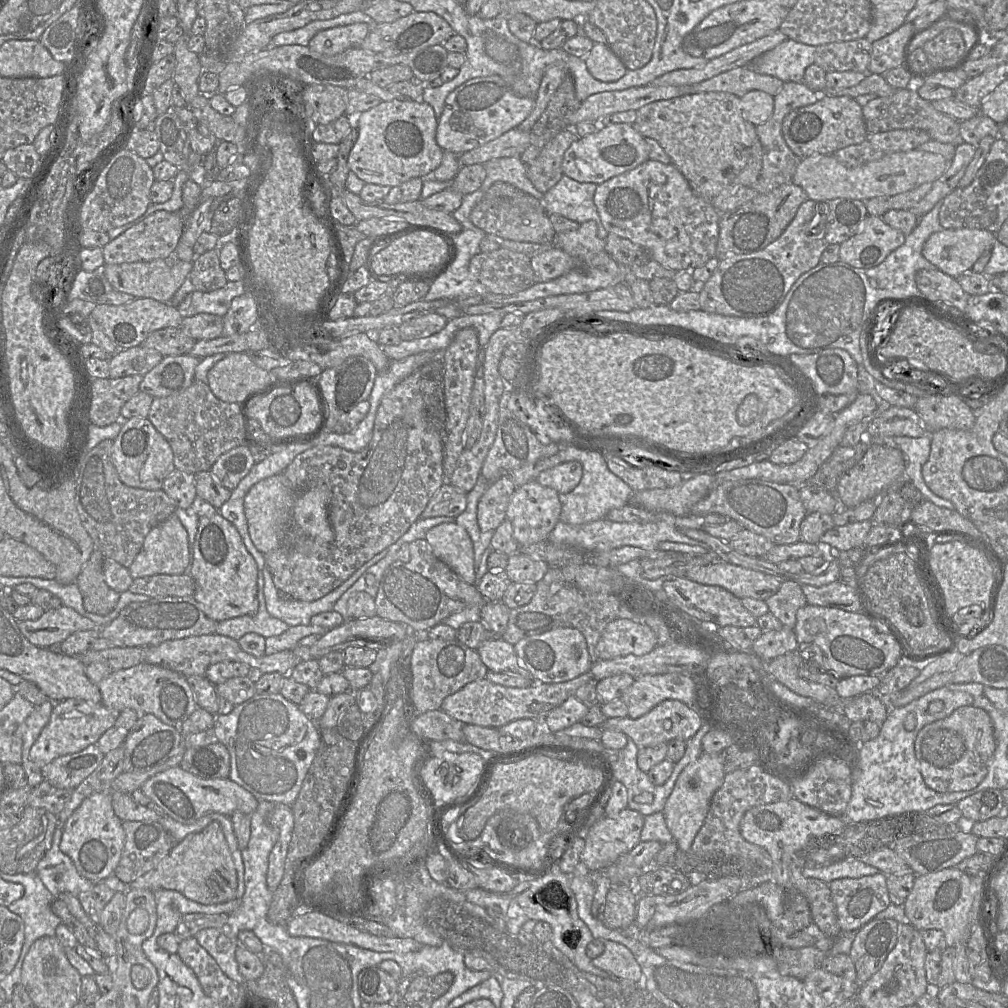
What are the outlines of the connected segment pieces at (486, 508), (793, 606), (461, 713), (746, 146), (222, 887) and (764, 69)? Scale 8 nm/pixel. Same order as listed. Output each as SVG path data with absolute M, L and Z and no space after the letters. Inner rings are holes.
M510 475L490 483L477 507L477 521L481 531L495 531L506 519L506 511L515 490Z
M782 580L779 590L765 600L769 612L784 627L794 629L796 613L807 604L801 585L793 580Z
M590 672L581 674L575 679L559 683L536 683L526 688L505 687L483 678L466 684L460 690L447 696L441 704L440 710L455 720L464 724L483 727L501 727L514 720L522 718L543 719L552 709L561 705L567 698L574 696L576 690L585 683L594 681Z
M699 92L646 104L637 110L632 126L645 138L655 139L694 193L708 201L738 187L751 187L762 169L756 126L744 117L741 99L728 92Z
M213 821L202 831L191 833L176 843L156 868L128 884L128 887L152 891L176 890L192 901L211 905L235 899L237 885L237 872L231 852L220 824Z
M786 39L771 50L753 60L750 67L757 73L771 75L785 82L802 82L806 68L814 63L816 47L795 40Z

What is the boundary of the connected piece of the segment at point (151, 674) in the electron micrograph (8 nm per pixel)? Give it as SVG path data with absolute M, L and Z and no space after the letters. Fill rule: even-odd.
M141 662L127 669L114 670L97 684L101 703L114 713L126 709L153 714L179 732L183 722L198 708L186 678L169 669Z

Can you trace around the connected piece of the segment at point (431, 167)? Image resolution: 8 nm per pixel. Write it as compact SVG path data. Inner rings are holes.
M391 100L361 112L355 117L358 137L348 156L348 168L365 183L394 187L416 177L425 177L433 172L443 158L443 149L436 142L438 119L434 109L424 101Z

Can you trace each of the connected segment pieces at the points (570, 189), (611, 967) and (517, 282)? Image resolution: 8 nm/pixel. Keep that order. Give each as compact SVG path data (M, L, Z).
M563 175L543 198L543 207L550 214L559 214L582 224L588 220L596 222L599 238L606 240L609 232L603 226L594 195L598 184L578 182Z
M613 941L603 943L604 952L592 960L593 965L612 977L642 985L643 973L631 951Z
M503 247L473 256L469 271L494 294L516 294L536 283L531 258Z

